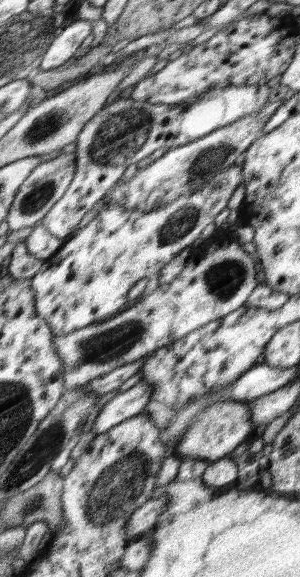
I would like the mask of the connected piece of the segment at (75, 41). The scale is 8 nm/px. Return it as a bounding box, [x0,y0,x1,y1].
[40,17,93,71]

